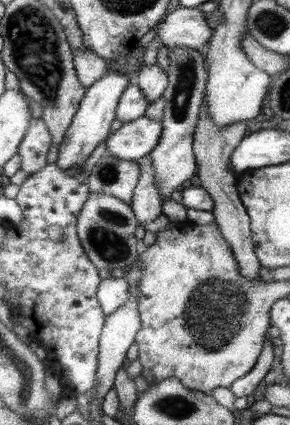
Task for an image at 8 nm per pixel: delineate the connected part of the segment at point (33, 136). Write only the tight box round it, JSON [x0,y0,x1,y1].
[18,120,52,175]

